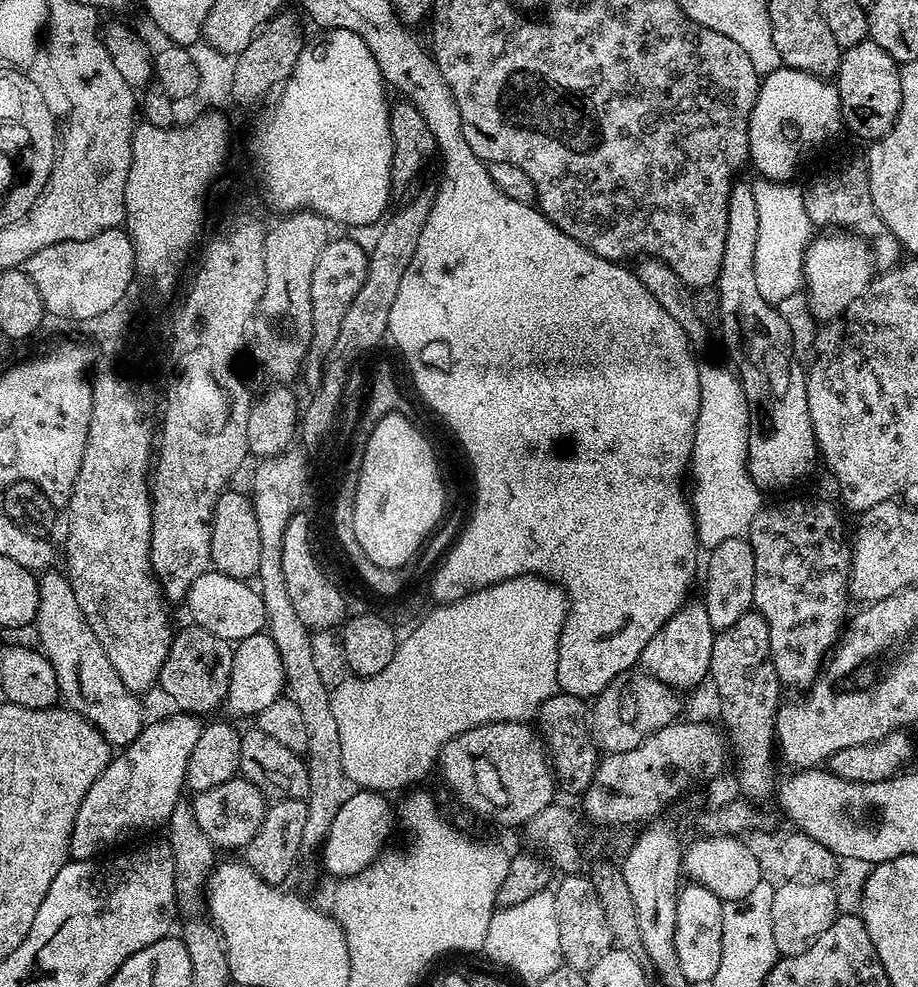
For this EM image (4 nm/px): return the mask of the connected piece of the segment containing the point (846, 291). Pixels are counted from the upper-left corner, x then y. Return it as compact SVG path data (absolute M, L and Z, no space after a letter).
M843 230L815 237L805 250L803 287L808 304L817 321L827 322L842 315L868 289L874 279L872 249L861 236L851 235Z

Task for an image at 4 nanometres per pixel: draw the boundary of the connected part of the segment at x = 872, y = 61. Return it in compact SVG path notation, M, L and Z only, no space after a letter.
M870 38L858 42L858 46L843 49L834 77L843 127L849 128L854 135L861 136L864 142L881 140L894 126L898 110L902 106L901 71L901 65Z

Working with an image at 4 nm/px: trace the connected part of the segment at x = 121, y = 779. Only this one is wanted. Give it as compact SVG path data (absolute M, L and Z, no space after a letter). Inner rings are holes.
M179 710L173 711L173 716L168 716L165 720L156 720L153 722L145 723L144 729L138 734L138 738L134 738L132 744L127 745L123 749L124 752L121 754L113 755L110 763L106 766L106 770L102 773L98 779L94 782L94 786L90 786L90 790L86 794L86 798L82 798L82 806L78 806L78 818L76 819L76 825L72 831L72 841L68 847L71 859L73 860L91 860L93 858L99 857L101 855L100 848L104 848L107 844L112 844L115 840L120 840L123 838L127 832L136 832L139 828L156 828L159 826L167 825L170 814L174 810L174 806L181 803L182 796L180 796L180 791L185 791L186 788L186 766L188 765L188 759L190 758L190 753L194 750L194 745L198 743L198 734L202 727L202 720L199 715L189 714L186 712L181 712Z

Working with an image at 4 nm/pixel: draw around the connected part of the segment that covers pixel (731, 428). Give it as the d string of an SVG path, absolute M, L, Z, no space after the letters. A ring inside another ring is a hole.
M703 365L700 368L700 409L690 465L690 503L701 549L711 550L728 538L744 536L760 513L762 492L748 477L749 426L748 399L739 375L733 369L731 372L728 368Z

